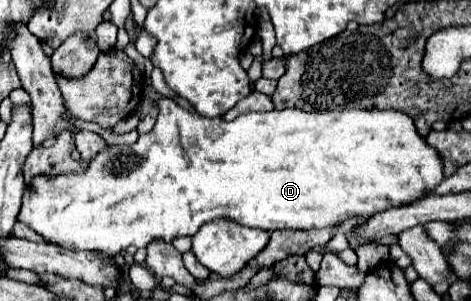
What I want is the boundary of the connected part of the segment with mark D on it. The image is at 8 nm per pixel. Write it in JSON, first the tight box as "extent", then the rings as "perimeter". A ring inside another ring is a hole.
{"extent":[19,97,443,255],"perimeter":[[[163,97],[157,101],[157,109],[159,109],[159,117],[157,123],[153,127],[151,133],[141,135],[137,139],[137,143],[133,143],[131,147],[117,147],[111,145],[109,149],[101,151],[91,163],[89,169],[83,175],[59,175],[59,177],[35,177],[33,179],[33,189],[35,193],[29,195],[29,191],[25,191],[23,197],[23,207],[19,213],[19,221],[27,223],[29,227],[33,227],[39,235],[43,235],[43,239],[53,241],[61,247],[73,249],[73,251],[101,251],[105,255],[117,255],[119,251],[127,249],[127,247],[147,247],[149,241],[153,239],[163,239],[163,241],[173,241],[179,235],[195,235],[199,231],[201,225],[217,219],[217,217],[227,217],[233,219],[245,227],[259,227],[263,231],[279,231],[279,229],[291,229],[291,231],[299,231],[299,229],[321,229],[321,227],[335,227],[343,221],[347,221],[349,217],[365,217],[371,219],[377,213],[389,211],[389,209],[397,209],[403,205],[411,205],[419,199],[423,199],[425,195],[429,195],[443,179],[443,167],[441,167],[441,157],[433,151],[433,147],[427,147],[425,139],[421,135],[417,135],[415,123],[413,119],[409,119],[409,115],[399,113],[399,111],[381,111],[381,109],[373,109],[373,111],[359,111],[359,109],[347,109],[347,111],[301,111],[301,109],[283,109],[283,111],[269,111],[269,113],[245,113],[241,117],[237,117],[231,123],[225,123],[223,119],[215,117],[215,119],[207,119],[201,117],[193,111],[187,111],[183,107],[179,107],[173,99]]]}

